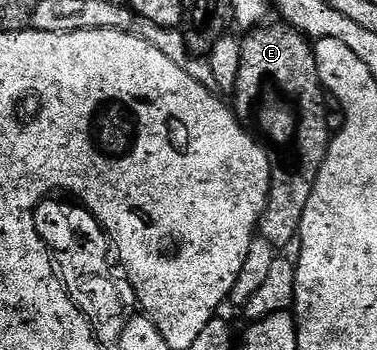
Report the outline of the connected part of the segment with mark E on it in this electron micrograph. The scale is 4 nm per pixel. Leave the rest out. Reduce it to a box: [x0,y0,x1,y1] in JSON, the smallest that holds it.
[233,24,333,247]

